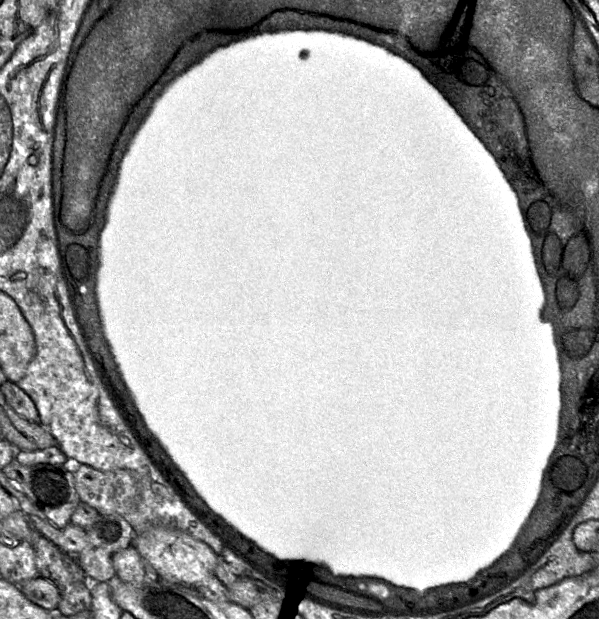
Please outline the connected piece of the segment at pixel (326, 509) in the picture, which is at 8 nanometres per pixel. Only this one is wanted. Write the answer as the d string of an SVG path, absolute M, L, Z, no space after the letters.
M272 31L272 32L256 32L256 33L252 33L252 34L249 34L249 35L246 35L246 36L244 36L244 37L242 37L242 38L240 38L240 39L239 39L239 40L237 40L237 41L235 41L235 42L233 42L233 43L231 43L231 44L229 44L229 45L227 45L227 46L224 46L224 47L220 47L220 48L218 48L218 49L216 49L216 50L214 50L214 51L213 51L213 52L212 52L212 53L211 53L211 54L209 54L209 55L208 55L208 56L206 56L206 57L205 57L205 58L204 58L204 59L202 59L202 60L201 60L201 61L200 61L200 62L198 62L198 63L197 63L197 64L195 64L195 65L193 65L193 66L192 66L192 67L190 67L190 68L189 68L189 69L188 69L188 70L186 70L186 71L185 71L185 72L184 72L184 73L182 73L182 74L181 74L181 75L180 75L180 76L178 76L178 77L177 77L177 78L176 78L176 79L174 79L174 80L173 80L173 81L172 81L172 82L171 82L171 83L170 83L170 84L169 84L169 85L168 85L168 86L167 86L167 88L166 88L166 89L165 89L165 91L164 91L164 92L163 92L163 93L162 93L162 94L161 94L161 95L160 95L160 97L159 97L159 98L158 98L158 99L157 99L157 100L156 100L156 101L155 101L155 102L154 102L154 104L153 104L153 106L152 106L152 108L151 108L151 110L150 110L150 112L149 112L149 114L148 114L148 115L147 115L147 117L146 117L146 119L145 119L145 120L144 120L144 122L143 122L143 123L142 123L142 124L141 124L141 126L140 126L140 127L139 127L139 129L138 129L138 130L137 130L137 132L136 132L136 134L135 134L135 135L134 135L134 137L133 137L133 139L132 139L132 141L131 141L131 144L130 144L130 146L129 146L129 149L128 149L128 151L127 151L127 153L126 153L126 155L125 155L125 156L124 156L124 158L123 158L123 161L122 161L122 163L121 163L121 167L120 167L120 172L119 172L119 178L118 178L118 183L117 183L117 187L116 187L116 190L115 190L115 193L114 193L114 195L113 195L113 197L112 197L112 199L111 199L111 202L110 202L110 206L109 206L109 211L108 211L108 220L107 220L107 223L106 223L106 226L105 226L105 228L104 228L104 229L103 229L103 231L102 231L102 233L101 233L101 237L100 237L100 266L99 266L99 270L98 270L98 275L97 275L97 297L98 297L98 303L99 303L99 309L100 309L100 315L101 315L101 319L102 319L102 322L103 322L103 326L104 326L104 331L105 331L105 335L106 335L106 337L107 337L107 339L108 339L108 341L109 341L109 343L110 343L110 346L111 346L111 349L112 349L112 352L113 352L113 354L114 354L114 357L115 357L115 359L116 359L116 361L117 361L117 363L118 363L118 365L119 365L119 368L120 368L120 370L121 370L121 373L122 373L122 375L123 375L123 377L124 377L124 379L125 379L125 381L126 381L126 384L127 384L127 385L128 385L128 387L129 387L129 389L130 389L130 391L131 391L131 393L132 393L132 395L133 395L133 397L134 397L134 399L135 399L135 402L136 402L136 405L137 405L137 407L138 407L138 409L139 409L139 411L140 411L140 413L141 413L141 415L142 415L142 416L143 416L143 418L144 418L144 420L145 420L145 422L146 422L146 425L147 425L147 426L148 426L148 428L149 428L149 429L150 429L150 430L151 430L151 431L152 431L152 432L153 432L153 433L154 433L154 434L155 434L155 435L156 435L156 436L157 436L157 437L158 437L158 438L159 438L159 440L160 440L160 441L161 441L161 443L162 443L162 444L163 444L163 446L164 446L164 447L165 447L165 448L166 448L166 449L167 449L167 451L168 451L168 453L169 453L169 454L170 454L170 456L171 456L171 458L172 458L172 459L173 459L173 461L174 461L174 462L175 462L175 463L176 463L176 464L177 464L177 465L178 465L178 466L179 466L179 468L180 468L180 469L181 469L181 470L182 470L182 472L183 472L183 473L184 473L184 474L185 474L185 476L186 476L186 477L187 477L187 478L188 478L188 480L189 480L189 481L190 481L190 483L191 483L191 484L192 484L192 485L193 485L193 487L194 487L194 488L195 488L195 490L196 490L196 491L197 491L197 492L198 492L198 494L199 494L199 495L200 495L200 496L201 496L201 497L202 497L202 498L203 498L203 499L204 499L204 500L205 500L205 502L206 502L206 503L207 503L207 504L208 504L208 505L209 505L209 507L210 507L210 508L211 508L211 509L212 509L212 510L214 510L214 511L215 511L215 512L216 512L216 513L218 513L218 514L219 514L219 515L221 515L221 516L222 516L222 517L223 517L223 518L224 518L224 519L225 519L225 520L226 520L226 521L227 521L227 522L228 522L228 523L230 523L230 524L231 524L231 525L232 525L232 526L234 526L234 527L235 527L235 528L236 528L236 529L237 529L237 530L238 530L238 531L240 531L240 532L241 532L241 533L242 533L242 534L244 534L244 535L245 535L245 536L247 536L247 537L248 537L248 538L250 538L250 539L252 539L252 540L253 540L253 541L254 541L254 542L255 542L255 543L256 543L256 544L257 544L257 545L259 545L259 546L260 546L260 547L261 547L261 548L263 548L263 549L264 549L264 550L266 550L266 551L268 551L268 552L269 552L269 553L271 553L271 554L273 554L273 555L274 555L274 556L276 556L276 557L277 557L277 558L279 558L279 559L281 559L281 560L291 560L291 561L296 561L296 562L298 562L298 563L301 563L301 564L304 564L304 565L307 565L307 566L310 566L310 567L314 567L314 568L317 568L317 569L328 569L328 570L330 570L330 571L332 571L332 572L333 572L333 573L335 573L335 574L339 574L339 575L350 575L350 576L357 576L357 577L359 577L359 576L375 576L375 577L380 577L380 578L384 578L384 579L386 579L386 580L388 580L388 581L390 581L390 582L392 582L392 583L394 583L394 584L396 584L396 585L399 585L399 586L405 586L405 587L411 587L411 588L415 588L415 589L418 589L418 590L424 590L424 589L427 589L427 588L430 588L430 587L433 587L433 586L438 586L438 585L442 585L442 584L447 584L447 583L451 583L451 582L460 582L460 581L465 581L465 580L468 580L468 579L470 579L470 578L471 578L471 577L472 577L472 576L474 576L474 575L475 575L475 574L476 574L476 573L477 573L477 572L478 572L478 571L479 571L479 570L481 570L481 569L483 569L483 568L485 568L485 567L487 567L487 566L489 566L489 565L490 565L490 564L491 564L491 563L492 563L492 562L494 562L494 561L495 561L495 560L496 560L496 559L497 559L497 558L498 558L498 557L499 557L499 556L500 556L500 555L501 555L501 554L502 554L502 553L503 553L503 552L505 552L505 551L506 551L506 550L507 550L507 549L508 549L508 548L509 548L509 547L510 547L510 545L511 545L511 544L512 544L512 542L513 542L513 541L514 541L514 539L515 539L515 537L516 537L516 535L517 535L517 533L518 533L518 531L519 531L519 529L520 529L520 528L521 528L521 526L522 526L522 525L523 525L523 523L524 523L524 522L525 522L525 521L526 521L526 519L527 519L527 517L528 517L528 515L529 515L529 514L530 514L530 512L531 512L531 510L532 510L532 508L533 508L533 506L534 506L534 505L535 505L535 503L536 503L536 501L537 501L537 498L538 498L538 496L539 496L539 493L540 493L540 490L541 490L541 484L542 484L542 478L543 478L543 473L544 473L544 471L545 471L545 468L546 468L546 466L547 466L547 464L548 464L548 461L549 461L549 458L550 458L550 456L551 456L551 454L552 454L552 452L553 452L553 450L554 450L554 448L555 448L555 445L556 445L556 442L557 442L557 436L558 436L558 428L559 428L559 413L560 413L560 405L561 405L561 403L560 403L560 390L559 390L559 385L560 385L560 368L559 368L559 360L558 360L558 352L557 352L557 348L556 348L556 344L555 344L555 339L554 339L554 330L553 330L553 325L552 325L552 323L551 323L551 322L550 322L550 321L549 321L549 320L548 320L548 319L547 319L547 318L544 318L544 317L543 317L543 313L544 313L544 312L545 312L545 311L544 311L544 310L543 310L543 307L544 307L544 292L543 292L543 288L542 288L542 284L541 284L541 281L540 281L540 278L539 278L539 275L538 275L538 272L537 272L537 269L536 269L536 265L535 265L535 260L534 260L534 255L533 255L533 250L532 250L532 246L531 246L531 241L530 241L530 238L529 238L529 236L528 236L528 234L527 234L527 231L526 231L526 228L525 228L525 223L524 223L524 219L523 219L523 215L522 215L522 211L521 211L521 208L520 208L520 205L519 205L519 200L518 200L518 196L517 196L517 194L516 194L516 192L515 192L515 190L514 190L514 188L513 188L513 187L512 187L512 185L511 185L511 184L510 184L510 183L509 183L509 181L508 181L508 180L507 180L507 178L506 178L506 176L505 176L505 175L504 175L504 173L503 173L503 171L502 171L502 170L501 170L501 168L500 168L500 166L499 166L499 164L498 164L498 163L497 163L497 161L496 161L496 159L495 159L495 158L494 158L494 157L493 157L493 155L492 155L492 154L491 154L491 153L490 153L490 152L489 152L489 151L488 151L488 149L487 149L487 148L486 148L486 147L485 147L485 146L484 146L484 144L483 144L483 143L482 143L482 142L481 142L481 141L480 141L480 140L479 140L479 139L478 139L478 138L477 138L477 137L476 137L476 135L475 135L475 134L474 134L474 133L473 133L473 132L472 132L472 131L471 131L471 129L470 129L470 128L469 128L469 127L468 127L468 126L467 126L467 124L466 124L466 123L465 123L465 122L464 122L464 121L463 121L463 119L462 119L462 118L461 118L461 116L460 116L460 115L459 115L459 114L458 114L458 113L457 113L457 111L456 111L456 110L455 110L455 109L454 109L454 108L453 108L453 107L452 107L452 105L451 105L451 104L450 104L450 103L449 103L449 102L448 102L448 101L447 101L447 100L446 100L446 99L445 99L445 97L444 97L444 96L443 96L443 95L442 95L442 94L441 94L441 93L440 93L440 92L439 92L439 91L438 91L438 89L437 89L437 88L436 88L436 87L434 87L434 86L433 86L433 85L432 85L432 84L431 84L431 83L430 83L430 82L429 82L429 81L428 81L428 80L427 80L427 79L426 79L426 77L425 77L425 76L424 76L424 75L423 75L423 74L422 74L422 72L421 72L421 71L420 71L420 70L419 70L419 69L418 69L418 68L416 68L416 67L415 67L415 66L414 66L414 65L412 65L412 64L411 64L411 63L410 63L410 62L408 62L408 61L406 61L406 60L405 60L405 59L403 59L403 58L402 58L402 57L400 57L400 56L397 56L397 55L395 55L395 54L393 54L393 53L391 53L391 52L389 52L389 51L388 51L388 50L386 50L386 49L384 49L384 48L382 48L382 47L379 47L379 46L377 46L377 45L373 45L373 44L371 44L371 43L369 43L369 42L366 42L366 41L364 41L364 40L360 40L360 39L356 39L356 38L353 38L353 37L350 37L350 36L346 36L346 35L341 35L341 34L339 34L339 33L330 33L330 32L325 32L325 31Z

